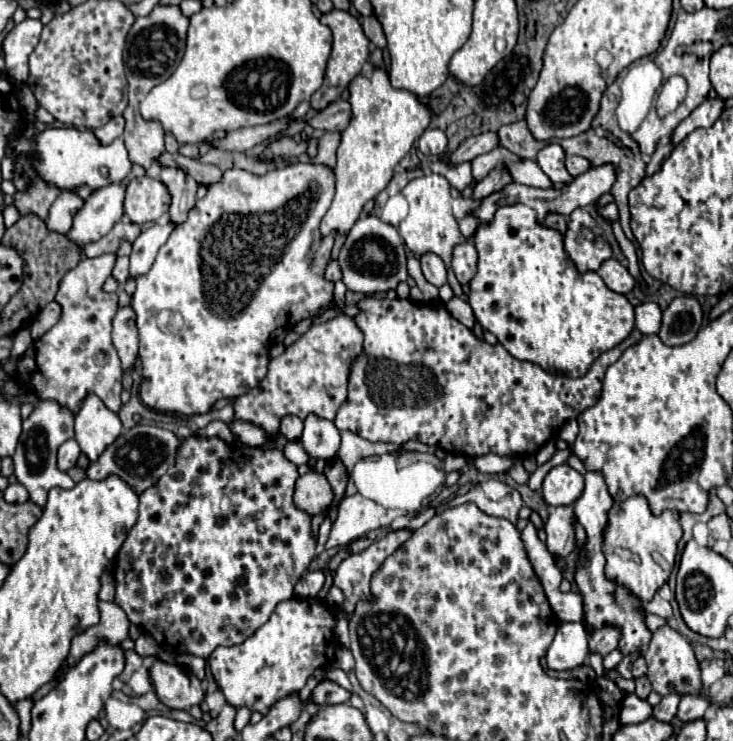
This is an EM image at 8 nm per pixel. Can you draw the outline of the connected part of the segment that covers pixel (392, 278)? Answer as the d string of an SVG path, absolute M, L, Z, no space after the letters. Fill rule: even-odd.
M373 215L361 217L349 231L349 237L339 253L339 265L347 289L363 295L371 295L375 291L389 291L407 279L405 243L393 225L383 223L379 217Z

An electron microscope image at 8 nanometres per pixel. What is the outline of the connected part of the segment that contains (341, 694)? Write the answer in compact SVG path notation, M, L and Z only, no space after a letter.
M323 679L317 683L317 687L311 693L311 701L317 705L325 705L325 703L343 703L345 699L349 699L349 691L345 691L343 687L339 687L335 681Z

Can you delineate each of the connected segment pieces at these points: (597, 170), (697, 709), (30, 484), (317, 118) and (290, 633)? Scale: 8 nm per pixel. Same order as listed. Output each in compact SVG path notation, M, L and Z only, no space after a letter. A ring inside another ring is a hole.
M605 163L605 165L599 165L599 167L593 167L593 165L591 165L585 173L581 173L579 177L575 177L575 181L573 181L571 185L565 185L561 191L557 191L557 189L535 189L535 187L511 183L511 185L507 185L503 191L485 197L483 203L481 203L481 207L479 207L477 211L473 211L473 215L475 215L481 223L483 223L483 221L491 221L491 217L495 215L495 209L499 207L499 199L501 199L501 205L523 203L523 205L535 209L539 221L543 221L549 211L569 215L575 207L583 207L583 205L595 203L603 193L607 193L607 191L611 189L611 185L615 183L615 177L617 177L617 167L615 167L613 163Z
M685 695L679 703L677 717L681 721L695 721L695 719L703 717L707 707L709 707L709 701L703 695Z
M39 399L35 403L33 413L27 419L23 419L23 433L21 433L17 449L13 453L15 477L21 485L27 487L29 499L33 503L37 503L39 507L43 507L47 503L49 489L53 489L53 487L71 489L75 485L67 473L57 469L57 463L55 463L57 447L61 443L65 443L67 439L73 439L73 419L75 419L75 415L53 399Z
M335 101L327 105L323 111L317 111L307 123L313 129L321 131L343 131L343 125L347 125L347 117L349 117L347 101Z
M287 599L283 603L279 603L273 611L273 615L269 617L269 621L265 625L261 625L251 637L247 637L243 643L233 645L233 647L219 647L211 653L211 657L207 659L213 679L217 683L217 687L221 689L221 693L225 695L225 701L233 707L247 707L253 711L259 711L261 715L265 715L271 705L275 705L275 701L279 701L281 697L287 697L295 691L301 691L307 677L323 665L329 665L333 661L335 649L337 649L337 641L333 637L333 627L335 627L335 617L333 613L323 605L323 601L319 599Z

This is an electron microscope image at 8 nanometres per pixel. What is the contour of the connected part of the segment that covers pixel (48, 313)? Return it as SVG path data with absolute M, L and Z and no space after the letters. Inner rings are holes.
M57 301L47 303L47 307L37 315L37 319L31 325L31 337L37 341L43 333L47 333L61 317L61 305Z

